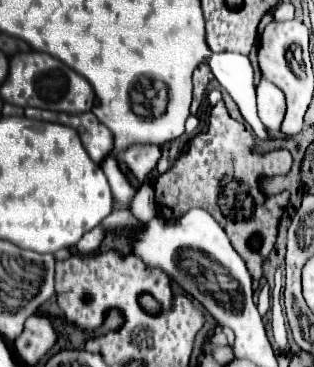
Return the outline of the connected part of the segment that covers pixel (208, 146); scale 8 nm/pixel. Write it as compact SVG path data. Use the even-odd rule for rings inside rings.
M220 101L210 111L210 127L208 127L208 131L206 133L198 133L196 137L190 139L188 151L178 157L174 167L170 167L162 177L156 179L154 191L156 191L158 209L172 213L174 219L182 217L192 207L206 209L220 223L220 227L228 233L232 247L244 259L252 279L258 281L262 277L262 263L268 259L270 251L274 249L276 233L278 233L278 221L280 221L280 217L284 213L284 207L288 205L288 193L280 193L280 195L262 193L260 179L274 177L274 175L286 175L290 171L290 167L292 167L292 155L286 149L274 149L274 151L268 151L268 153L256 153L254 147L256 147L254 135L242 123L234 121L228 115L224 103ZM252 239L260 239L260 247L258 249L254 249L250 245Z

